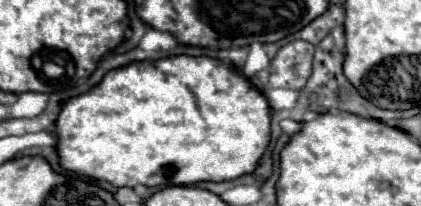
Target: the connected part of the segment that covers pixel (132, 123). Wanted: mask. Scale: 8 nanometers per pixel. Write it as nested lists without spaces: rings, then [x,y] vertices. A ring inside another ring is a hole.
[[[167,56],[167,58],[159,58],[159,60],[143,60],[143,62],[131,62],[127,66],[109,70],[103,80],[99,84],[95,84],[91,90],[69,98],[61,104],[59,110],[59,118],[53,124],[53,134],[57,136],[57,156],[59,156],[59,164],[63,170],[81,174],[81,176],[89,176],[93,180],[105,180],[117,188],[121,186],[181,186],[181,184],[197,184],[197,182],[221,182],[221,180],[233,180],[239,178],[243,174],[249,174],[257,168],[259,158],[263,156],[265,148],[269,146],[271,140],[271,108],[267,108],[267,100],[263,100],[263,94],[259,88],[251,86],[249,80],[239,80],[239,72],[227,64],[227,62],[215,62],[213,58],[207,56]]]

